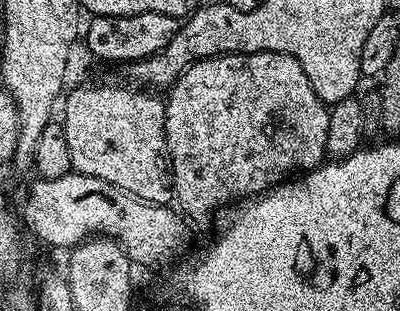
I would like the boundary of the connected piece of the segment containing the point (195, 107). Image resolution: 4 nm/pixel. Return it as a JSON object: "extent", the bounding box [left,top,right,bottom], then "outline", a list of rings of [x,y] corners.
{"extent":[165,53,330,225],"outline":[[[221,53],[217,57],[204,57],[202,61],[194,61],[193,64],[188,65],[187,70],[175,80],[174,85],[170,86],[168,93],[171,94],[166,94],[165,97],[167,154],[171,156],[171,178],[175,184],[175,201],[182,216],[188,222],[196,221],[197,224],[203,225],[215,212],[218,214],[224,207],[242,202],[244,199],[258,197],[268,189],[275,188],[284,179],[290,178],[296,171],[310,171],[316,168],[328,156],[330,108],[324,105],[321,99],[317,99],[317,91],[313,91],[309,79],[305,79],[305,71],[301,71],[301,63],[297,63],[297,59],[293,59],[287,53]]]}

